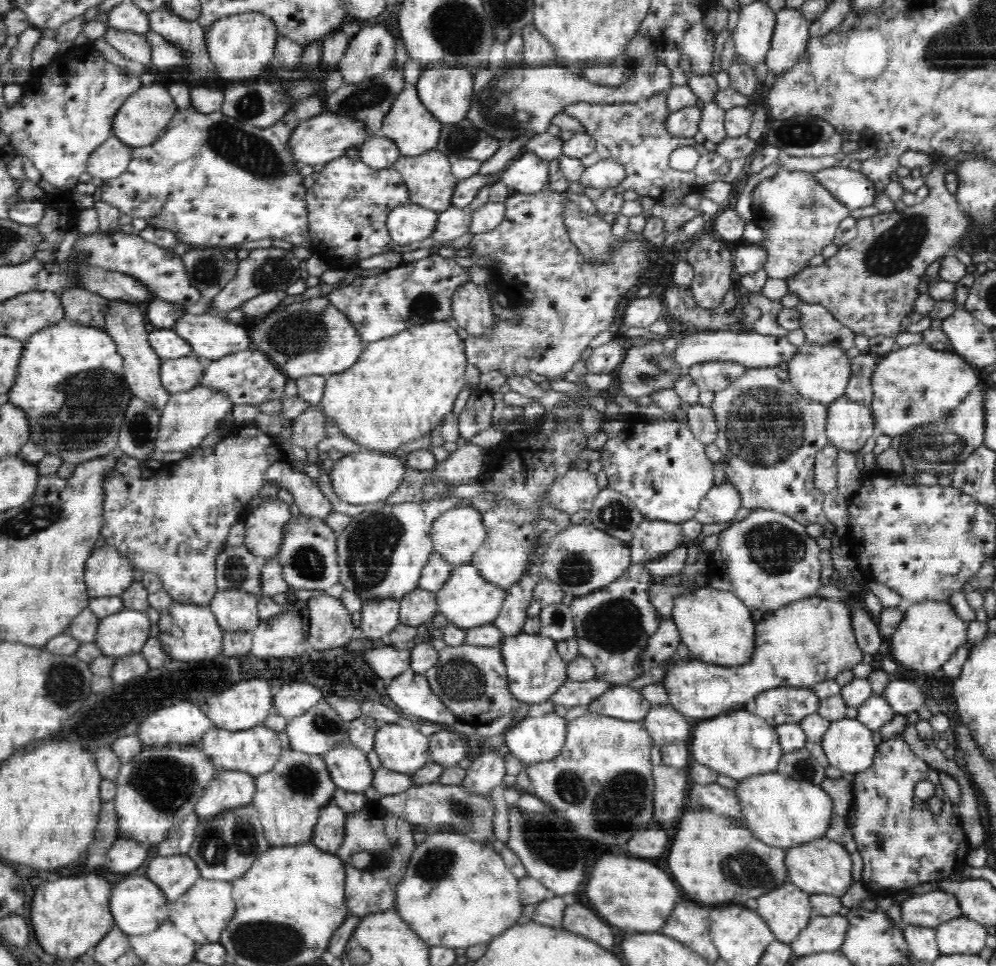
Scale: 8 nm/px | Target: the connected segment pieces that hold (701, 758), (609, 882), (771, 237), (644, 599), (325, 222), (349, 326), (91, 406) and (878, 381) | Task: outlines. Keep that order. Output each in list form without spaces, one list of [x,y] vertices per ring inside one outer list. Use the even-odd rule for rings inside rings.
[[[745,709],[742,712],[738,710],[734,714],[724,714],[700,721],[694,730],[690,746],[692,746],[691,758],[695,764],[706,766],[738,783],[756,776],[774,774],[785,753],[776,728]]]
[[[606,856],[598,862],[592,882],[588,884],[590,907],[608,920],[610,924],[624,928],[632,934],[656,934],[660,932],[668,918],[682,902],[680,888],[662,868],[624,856]]]
[[[788,167],[780,168],[778,172],[760,182],[752,194],[753,222],[762,230],[762,242],[758,245],[767,253],[763,271],[769,278],[788,279],[802,274],[810,267],[810,260],[820,256],[828,244],[836,238],[838,224],[850,216],[850,209],[816,179],[814,171],[794,170]]]
[[[632,563],[620,580],[612,582],[612,585],[606,586],[596,593],[575,597],[570,605],[580,654],[593,662],[596,680],[606,682],[606,684],[610,684],[610,687],[629,687],[632,682],[636,682],[640,676],[649,672],[648,669],[644,669],[644,652],[648,648],[648,640],[656,634],[660,623],[665,619],[650,597],[650,590],[658,583],[656,579],[657,577],[650,571],[648,563]]]
[[[344,155],[325,163],[324,169],[316,177],[316,183],[309,189],[308,220],[309,240],[320,248],[322,256],[332,256],[342,260],[356,258],[366,260],[376,254],[384,254],[395,246],[388,230],[388,216],[392,210],[410,203],[410,190],[406,186],[402,173],[394,165],[386,168],[372,168],[362,161],[360,156]]]
[[[327,296],[304,298],[268,313],[252,330],[251,339],[252,348],[268,355],[280,370],[293,379],[316,374],[342,374],[360,360],[367,346],[350,317],[342,313]]]
[[[64,318],[40,330],[25,343],[18,369],[20,376],[5,399],[27,411],[33,431],[31,438],[38,441],[47,454],[78,466],[118,449],[121,424],[133,397],[124,378],[124,357],[120,356],[116,341],[106,330],[86,327]]]
[[[925,342],[909,345],[905,348],[895,347],[882,360],[879,360],[878,368],[874,371],[871,379],[875,395],[871,407],[875,425],[882,429],[884,435],[892,437],[892,439],[903,434],[912,434],[924,426],[946,421],[968,395],[979,390],[978,382],[980,382],[976,371],[963,358],[951,351],[932,349]]]

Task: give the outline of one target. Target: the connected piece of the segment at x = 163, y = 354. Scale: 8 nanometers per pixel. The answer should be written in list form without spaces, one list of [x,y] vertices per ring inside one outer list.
[[[155,328],[149,332],[147,339],[162,363],[173,358],[191,355],[190,345],[176,332],[176,329]]]

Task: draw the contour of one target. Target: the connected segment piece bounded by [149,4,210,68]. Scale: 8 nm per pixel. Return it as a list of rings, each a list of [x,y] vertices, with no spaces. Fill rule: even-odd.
[[[169,4],[150,11],[149,15],[153,32],[161,34],[172,43],[189,48],[191,56],[196,56],[192,68],[202,68],[202,64],[210,64],[206,39],[197,20],[182,18],[172,11]]]

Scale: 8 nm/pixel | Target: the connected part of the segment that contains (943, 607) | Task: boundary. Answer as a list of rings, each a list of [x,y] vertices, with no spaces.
[[[926,602],[906,608],[904,620],[890,637],[888,656],[899,666],[922,676],[932,676],[943,670],[961,646],[967,644],[968,623],[962,621],[950,604]]]

